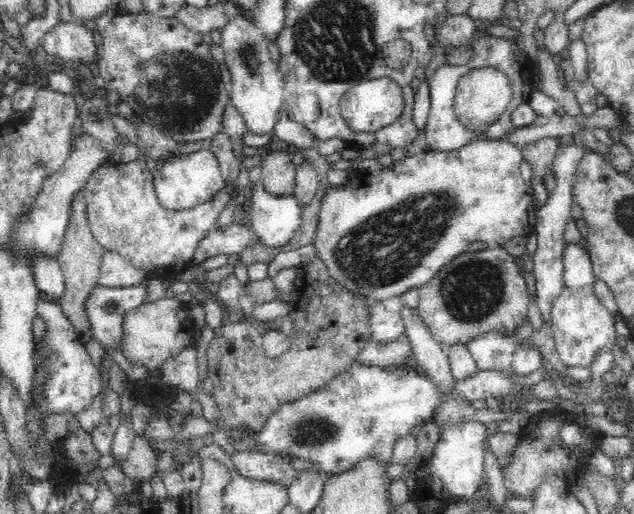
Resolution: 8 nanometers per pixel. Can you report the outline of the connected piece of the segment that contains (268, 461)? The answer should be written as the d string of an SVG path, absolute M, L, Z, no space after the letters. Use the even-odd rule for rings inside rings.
M244 451L234 452L231 458L240 475L246 478L278 483L287 489L299 478L298 471L278 454Z

